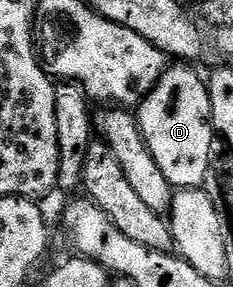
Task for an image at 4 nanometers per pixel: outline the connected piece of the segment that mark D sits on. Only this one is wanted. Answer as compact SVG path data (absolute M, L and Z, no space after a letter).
M184 62L173 63L164 71L160 80L150 90L150 94L138 106L138 123L140 132L144 136L144 144L148 147L149 154L158 162L158 170L166 174L166 182L173 189L200 188L204 179L208 177L214 159L214 133L212 130L212 111L210 110L210 94L208 85L203 75L195 72L195 67Z

